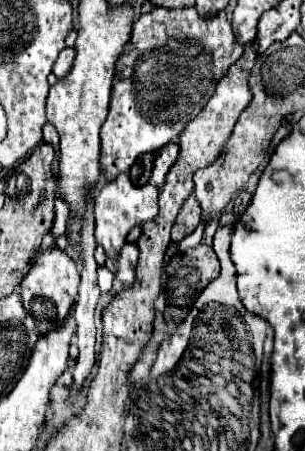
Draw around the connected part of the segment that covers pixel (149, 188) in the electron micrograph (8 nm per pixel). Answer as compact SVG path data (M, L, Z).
M120 174L114 182L106 182L106 186L98 192L94 200L96 208L96 240L104 248L106 256L116 262L122 246L126 244L126 236L134 226L140 226L158 214L158 188L152 184L134 186L128 174Z

